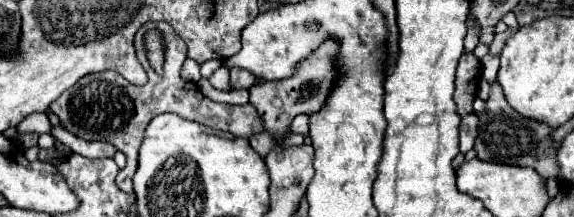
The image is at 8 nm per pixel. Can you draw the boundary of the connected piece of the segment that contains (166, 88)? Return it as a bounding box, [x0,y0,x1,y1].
[50,21,264,193]

